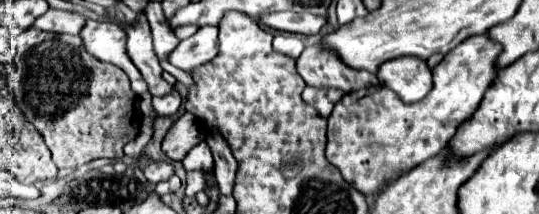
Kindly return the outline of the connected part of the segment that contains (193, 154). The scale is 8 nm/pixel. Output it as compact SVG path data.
M199 143L197 147L193 147L189 155L183 159L183 167L185 171L203 171L207 175L205 191L211 191L213 187L217 187L217 181L213 177L213 157L207 143Z

